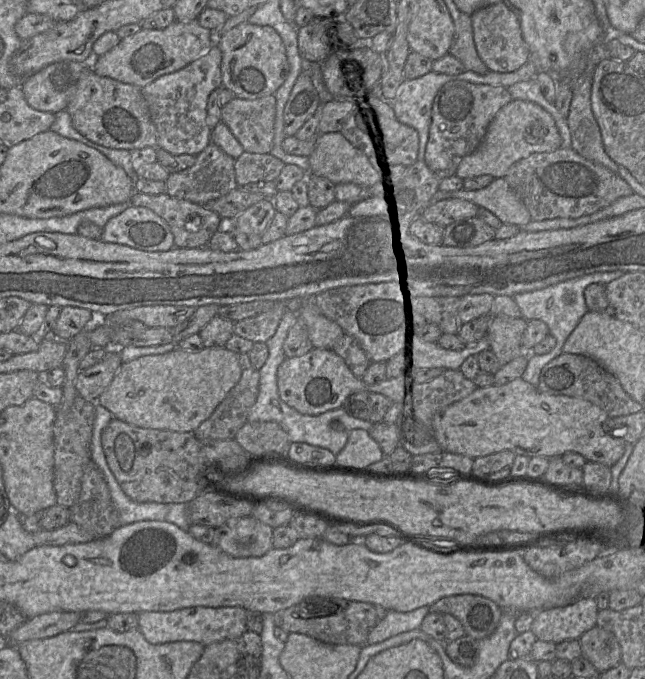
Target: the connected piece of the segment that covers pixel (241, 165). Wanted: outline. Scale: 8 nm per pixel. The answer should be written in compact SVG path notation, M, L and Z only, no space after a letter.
M243 152L235 159L235 180L238 186L259 181L274 181L284 166L285 164L281 160L270 153Z

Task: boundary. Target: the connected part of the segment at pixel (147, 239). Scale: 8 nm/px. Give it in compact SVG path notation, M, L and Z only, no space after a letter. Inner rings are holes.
M130 206L112 217L102 228L102 240L148 252L165 252L175 247L167 222L141 206Z

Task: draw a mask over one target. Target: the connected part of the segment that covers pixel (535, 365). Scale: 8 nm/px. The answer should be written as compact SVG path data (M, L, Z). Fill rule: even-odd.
M618 270L592 273L560 282L540 290L523 292L513 296L522 312L522 317L527 321L533 319L544 321L548 325L550 334L556 339L556 345L550 352L542 355L534 353L528 355L528 364L525 372L521 376L525 381L537 387L542 368L552 359L562 354L565 341L576 328L584 314L589 311L584 297L584 291L587 286L593 283L606 285L611 281L620 278L624 273L625 272Z

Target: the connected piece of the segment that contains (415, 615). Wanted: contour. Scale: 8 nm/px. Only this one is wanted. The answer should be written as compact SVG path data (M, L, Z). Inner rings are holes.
M423 606L410 612L388 610L385 617L370 630L367 644L379 643L400 633L419 629L428 613L430 613L429 606Z

